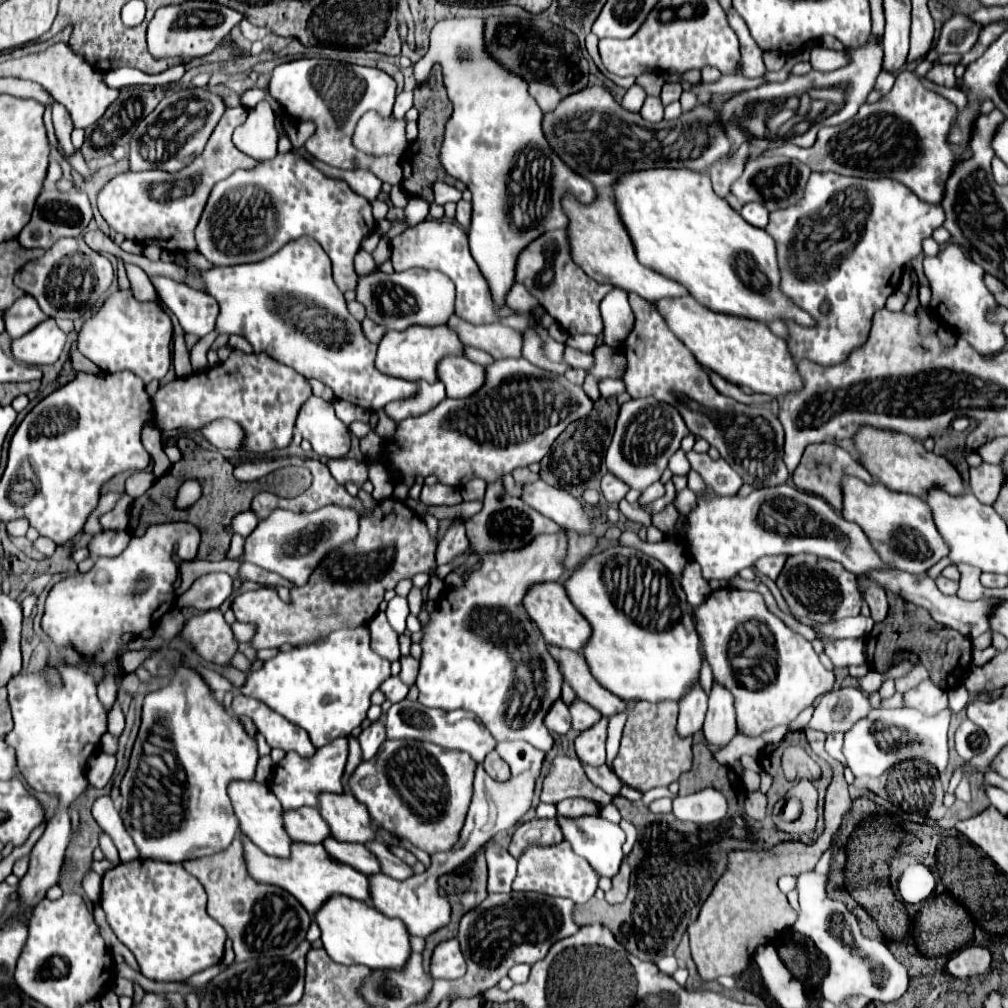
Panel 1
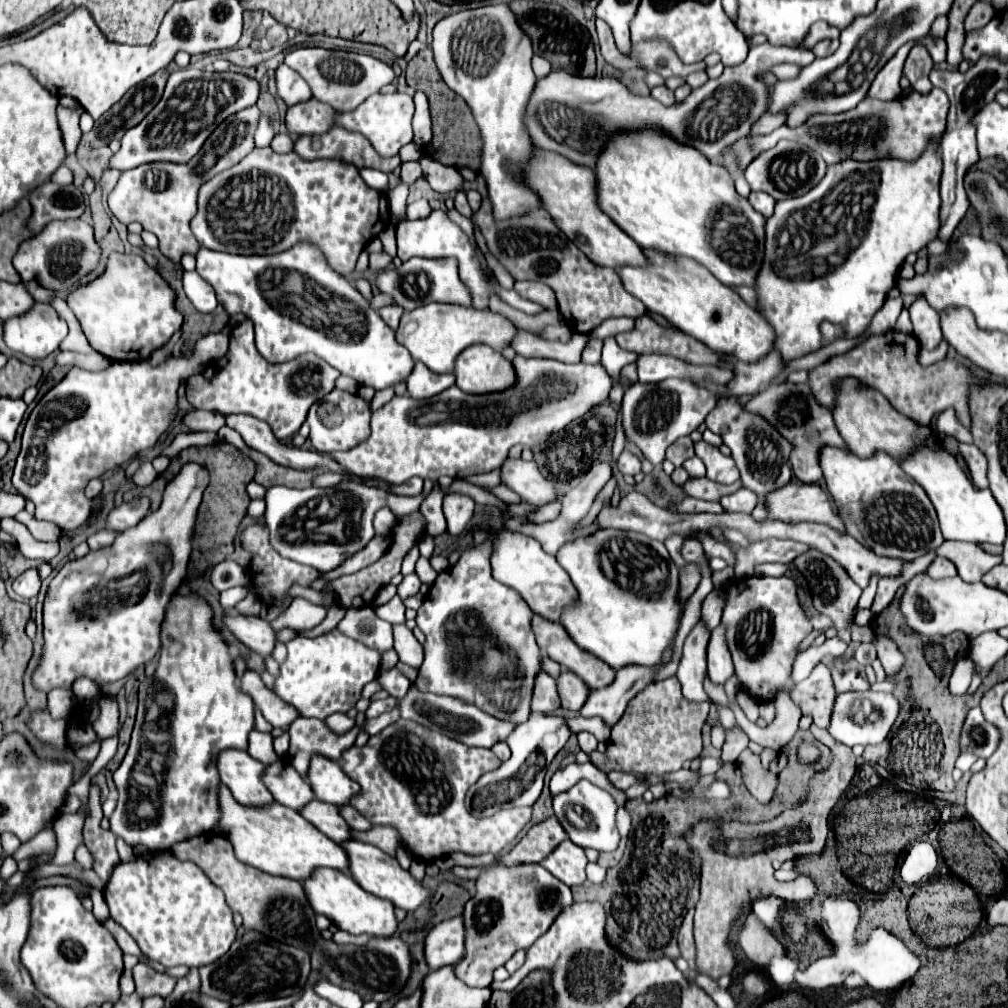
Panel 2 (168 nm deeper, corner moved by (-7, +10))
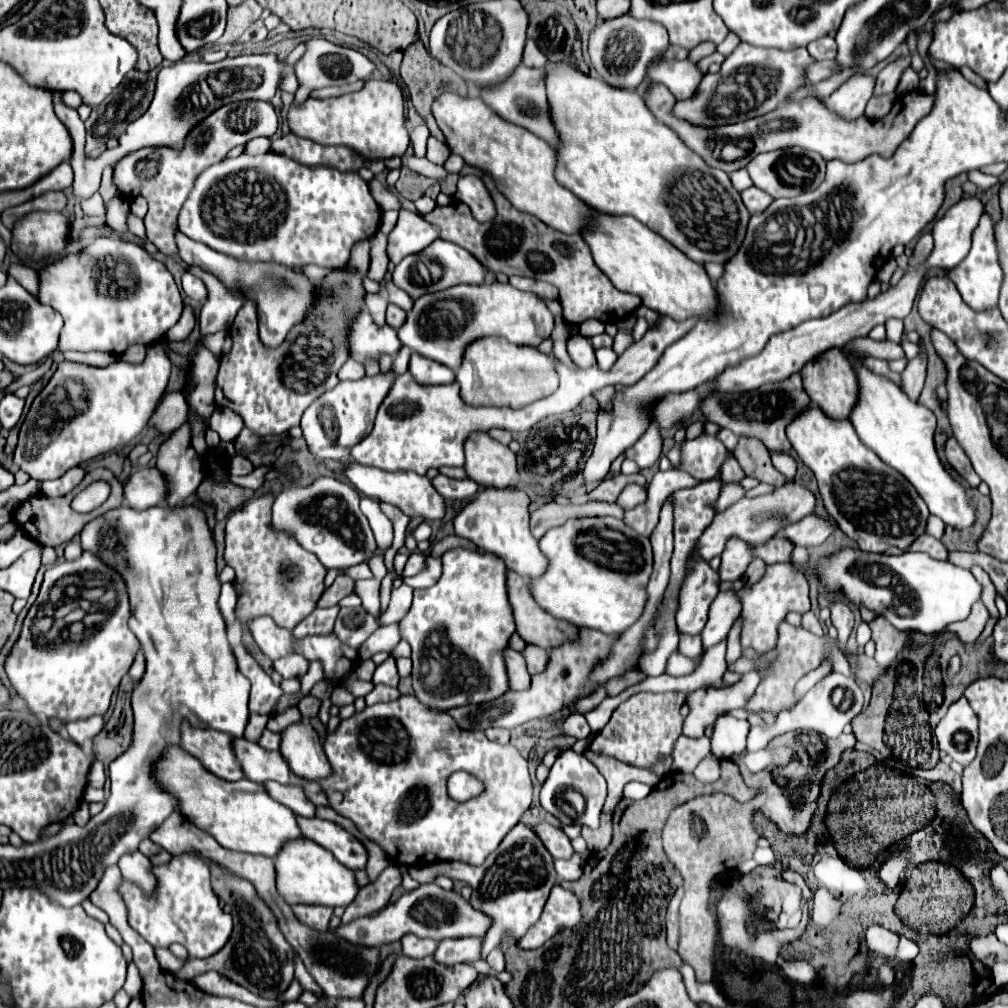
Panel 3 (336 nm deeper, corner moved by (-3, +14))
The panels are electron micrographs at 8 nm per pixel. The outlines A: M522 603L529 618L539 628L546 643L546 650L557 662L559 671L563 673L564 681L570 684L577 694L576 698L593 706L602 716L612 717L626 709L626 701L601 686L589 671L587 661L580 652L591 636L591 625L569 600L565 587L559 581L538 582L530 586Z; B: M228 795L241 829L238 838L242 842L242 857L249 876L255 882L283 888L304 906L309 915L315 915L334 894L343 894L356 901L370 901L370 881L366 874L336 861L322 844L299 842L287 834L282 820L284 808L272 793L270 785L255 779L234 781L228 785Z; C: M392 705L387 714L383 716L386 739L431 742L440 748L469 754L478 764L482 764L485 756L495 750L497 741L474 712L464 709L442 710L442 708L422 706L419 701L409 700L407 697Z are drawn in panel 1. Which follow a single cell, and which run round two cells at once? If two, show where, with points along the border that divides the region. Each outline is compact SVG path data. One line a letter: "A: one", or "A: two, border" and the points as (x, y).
A: two, border (546, 645), (550, 643), (579, 652)
B: two, border (241, 833), (266, 853), (281, 857), (289, 855), (292, 839)
C: one

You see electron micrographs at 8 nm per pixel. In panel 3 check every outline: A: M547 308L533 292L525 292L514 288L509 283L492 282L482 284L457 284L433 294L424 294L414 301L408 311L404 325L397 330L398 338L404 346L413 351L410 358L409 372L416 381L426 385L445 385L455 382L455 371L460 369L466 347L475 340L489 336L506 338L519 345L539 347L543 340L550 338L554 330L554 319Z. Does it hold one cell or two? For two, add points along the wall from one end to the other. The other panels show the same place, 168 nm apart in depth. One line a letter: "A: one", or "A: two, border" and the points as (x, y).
A: two, border (413, 352), (416, 351), (421, 355), (434, 359), (454, 371)

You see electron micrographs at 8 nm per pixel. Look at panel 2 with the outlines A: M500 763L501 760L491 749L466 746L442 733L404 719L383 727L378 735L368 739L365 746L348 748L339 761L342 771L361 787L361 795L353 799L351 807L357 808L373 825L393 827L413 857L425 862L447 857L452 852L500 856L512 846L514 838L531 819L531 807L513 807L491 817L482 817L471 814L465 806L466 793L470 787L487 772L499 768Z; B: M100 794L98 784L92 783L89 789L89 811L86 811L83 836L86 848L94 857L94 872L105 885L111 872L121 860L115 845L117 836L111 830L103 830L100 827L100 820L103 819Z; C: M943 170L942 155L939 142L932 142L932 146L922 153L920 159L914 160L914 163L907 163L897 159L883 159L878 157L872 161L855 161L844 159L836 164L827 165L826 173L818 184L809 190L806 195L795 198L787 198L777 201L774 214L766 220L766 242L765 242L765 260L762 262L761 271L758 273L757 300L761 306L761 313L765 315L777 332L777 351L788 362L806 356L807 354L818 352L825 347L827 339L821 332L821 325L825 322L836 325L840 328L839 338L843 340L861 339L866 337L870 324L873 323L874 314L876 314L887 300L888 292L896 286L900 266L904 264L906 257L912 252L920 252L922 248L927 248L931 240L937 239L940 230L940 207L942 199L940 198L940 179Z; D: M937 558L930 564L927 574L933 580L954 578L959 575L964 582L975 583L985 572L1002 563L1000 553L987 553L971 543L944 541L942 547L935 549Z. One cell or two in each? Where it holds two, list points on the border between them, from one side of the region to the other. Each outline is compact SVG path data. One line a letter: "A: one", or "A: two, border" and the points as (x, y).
A: one
B: one
C: one
D: two, border (937, 555), (945, 556), (959, 574)

